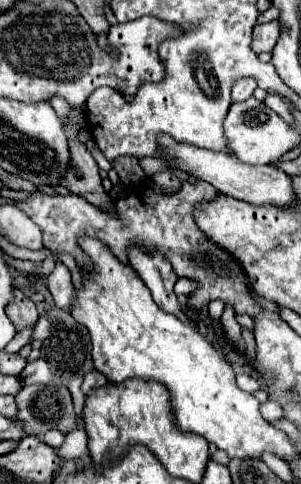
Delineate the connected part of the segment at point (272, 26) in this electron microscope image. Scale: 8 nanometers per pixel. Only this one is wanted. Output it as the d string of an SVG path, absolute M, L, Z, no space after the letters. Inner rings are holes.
M275 19L275 21L269 21L269 23L263 23L263 25L255 25L253 29L253 51L255 53L263 53L263 51L271 51L277 43L281 35L281 23Z

